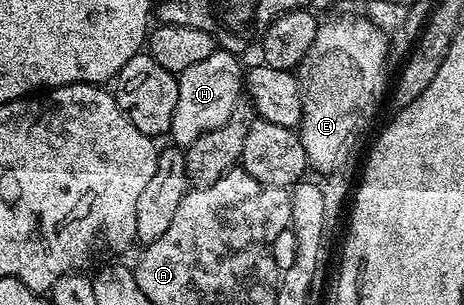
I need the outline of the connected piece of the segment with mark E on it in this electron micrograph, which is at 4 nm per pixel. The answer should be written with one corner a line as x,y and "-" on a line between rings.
333,16
330,20
321,20
315,30
314,41
311,42
310,48
301,57
301,60
297,62
295,67
295,75
297,77
297,86
299,88
299,94
301,95
301,119
299,121
299,137
301,139
301,145
305,151
305,159
308,167
313,168
318,174
326,174
328,172
335,172
339,169
344,169
349,160
349,151
353,148
353,143
357,140
357,135
364,130
369,124
369,119
377,112
377,92
373,88
377,88
381,84
381,79
385,76
385,66
387,67
387,61
389,59
389,37
385,32
381,33
381,28
377,24
372,24
365,16

